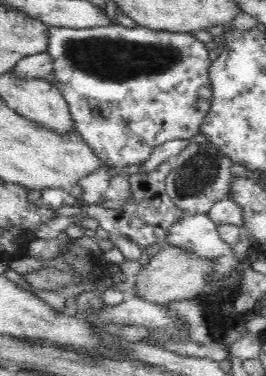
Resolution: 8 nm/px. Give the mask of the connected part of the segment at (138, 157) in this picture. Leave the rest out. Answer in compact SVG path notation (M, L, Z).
M110 23L109 25L97 25L95 27L75 28L47 26L46 31L46 54L53 60L53 85L64 95L70 105L73 117L76 119L76 129L87 145L97 156L97 161L111 167L129 167L129 165L144 164L155 147L173 141L174 139L189 140L199 133L202 116L209 109L210 85L208 69L212 60L209 58L204 43L197 40L190 32L155 31L146 27L125 27L121 24Z

